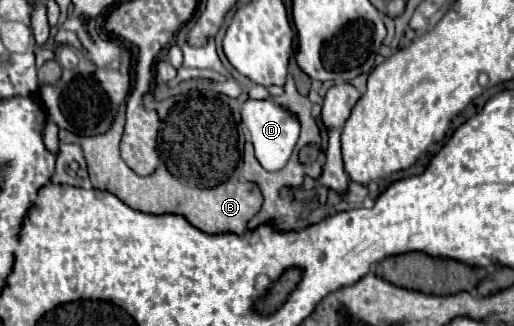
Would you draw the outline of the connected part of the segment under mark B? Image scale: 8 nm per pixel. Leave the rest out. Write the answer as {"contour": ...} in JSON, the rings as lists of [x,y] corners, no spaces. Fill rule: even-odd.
{"contour":[[[121,106],[111,130],[101,136],[81,138],[75,134],[67,134],[67,142],[81,144],[85,160],[87,160],[89,180],[95,188],[115,194],[119,200],[123,200],[127,206],[131,206],[133,210],[139,210],[139,212],[181,214],[195,228],[199,228],[201,232],[207,232],[207,234],[231,232],[231,234],[241,236],[247,232],[247,222],[261,210],[261,204],[263,204],[263,196],[261,196],[261,190],[257,184],[241,182],[237,178],[237,174],[233,172],[229,176],[229,180],[225,180],[223,184],[217,184],[211,190],[191,188],[191,186],[185,186],[185,182],[179,180],[177,176],[171,176],[163,158],[161,158],[161,164],[153,176],[137,176],[133,170],[129,170],[129,166],[119,156],[119,140],[123,134],[123,124],[125,124],[125,106]]]}

